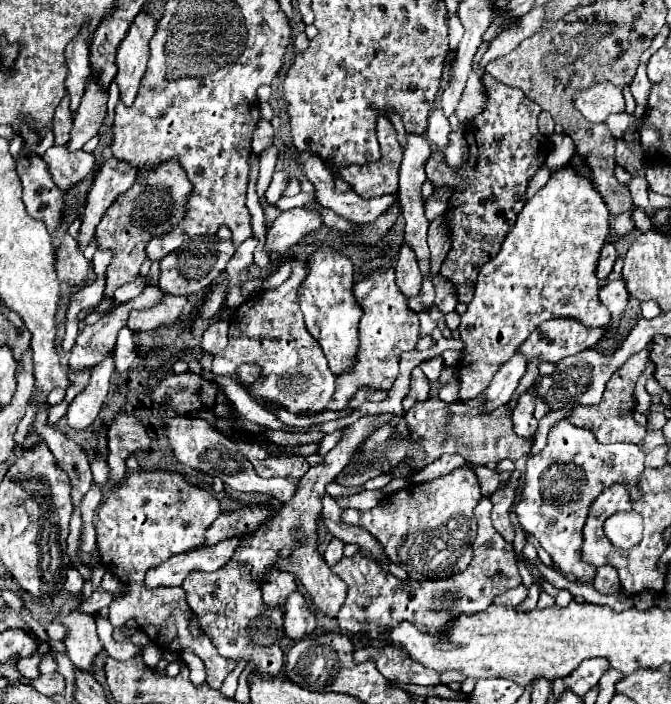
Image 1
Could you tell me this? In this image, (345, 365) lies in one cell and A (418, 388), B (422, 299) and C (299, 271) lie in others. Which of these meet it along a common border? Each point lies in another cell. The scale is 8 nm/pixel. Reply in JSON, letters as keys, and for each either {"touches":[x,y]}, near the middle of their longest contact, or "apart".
{"A":"apart","B":"apart","C":{"touches":[311,334]}}

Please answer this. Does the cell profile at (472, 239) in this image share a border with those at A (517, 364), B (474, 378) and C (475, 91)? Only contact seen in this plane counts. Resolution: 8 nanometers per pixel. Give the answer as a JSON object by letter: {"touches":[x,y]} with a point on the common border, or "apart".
{"A":"apart","B":{"touches":[497,251]},"C":{"touches":[484,102]}}

